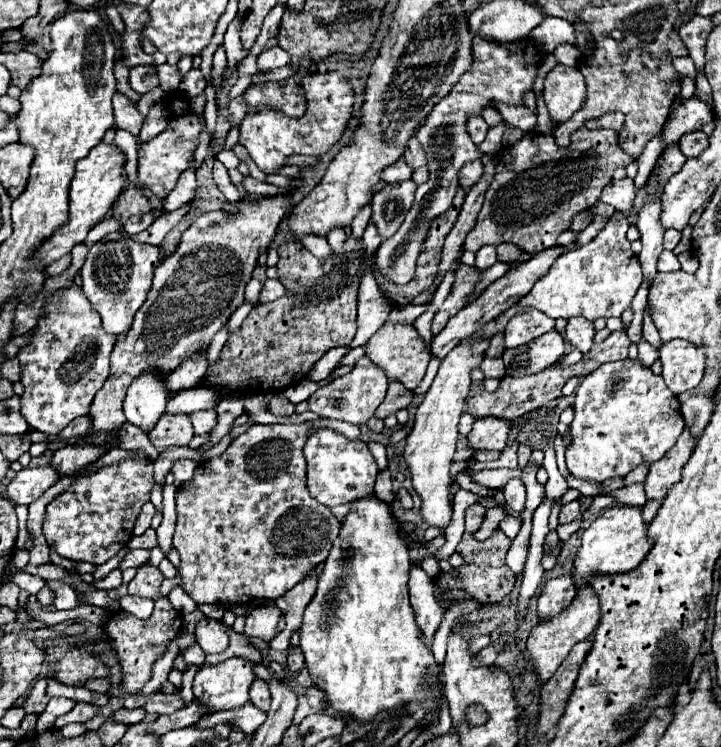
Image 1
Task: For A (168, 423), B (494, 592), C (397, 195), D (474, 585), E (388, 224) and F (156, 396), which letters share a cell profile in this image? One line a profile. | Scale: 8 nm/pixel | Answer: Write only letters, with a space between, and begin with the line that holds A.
A
B D
C E
F

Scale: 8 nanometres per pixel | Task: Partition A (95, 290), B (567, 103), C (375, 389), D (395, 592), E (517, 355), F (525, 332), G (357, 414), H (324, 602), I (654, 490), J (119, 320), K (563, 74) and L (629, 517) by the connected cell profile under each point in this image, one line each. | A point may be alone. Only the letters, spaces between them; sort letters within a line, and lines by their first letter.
A J
B K
C G
D H
E
F
I
L

